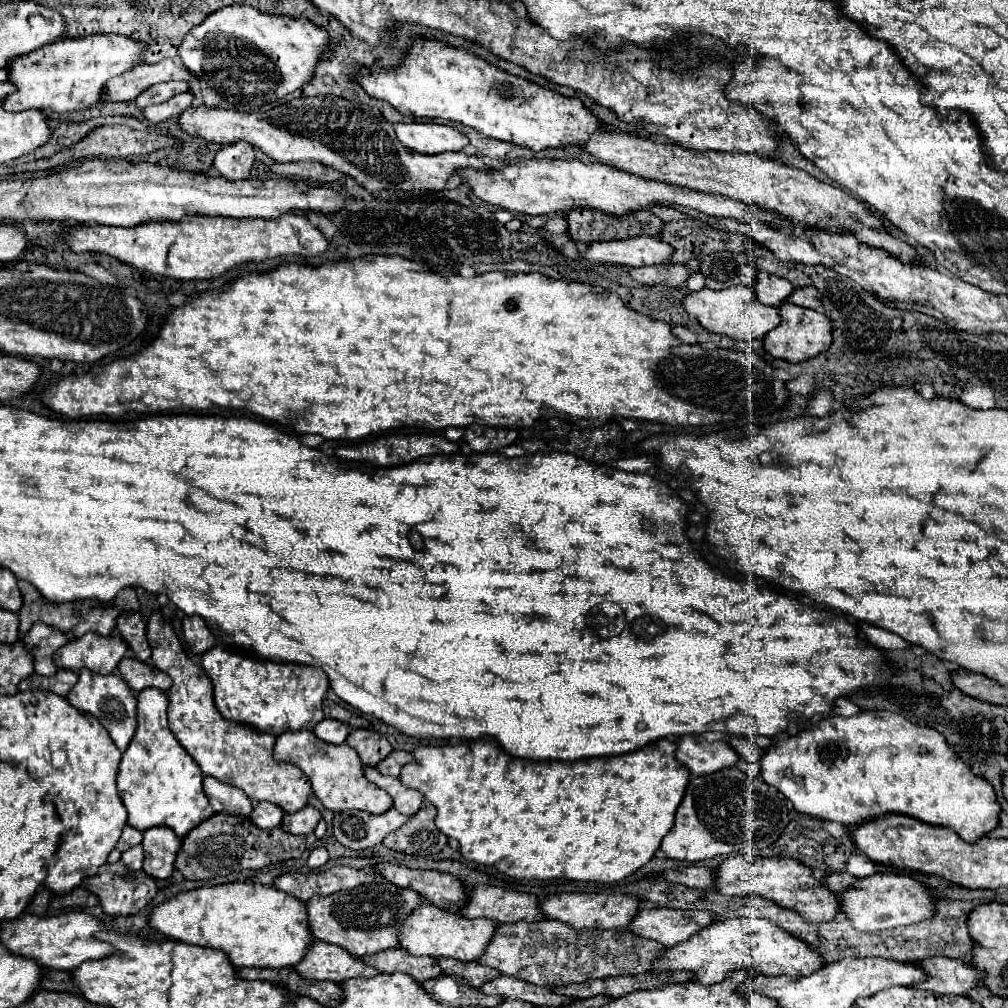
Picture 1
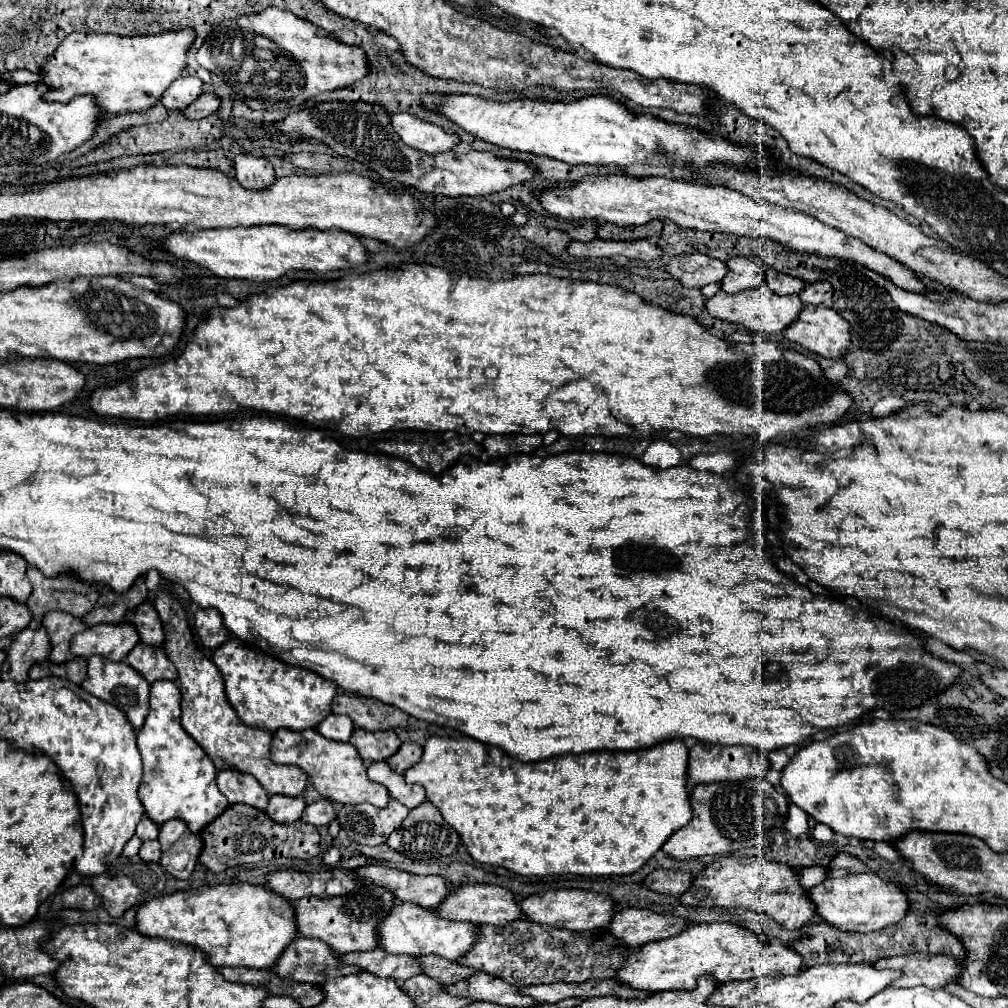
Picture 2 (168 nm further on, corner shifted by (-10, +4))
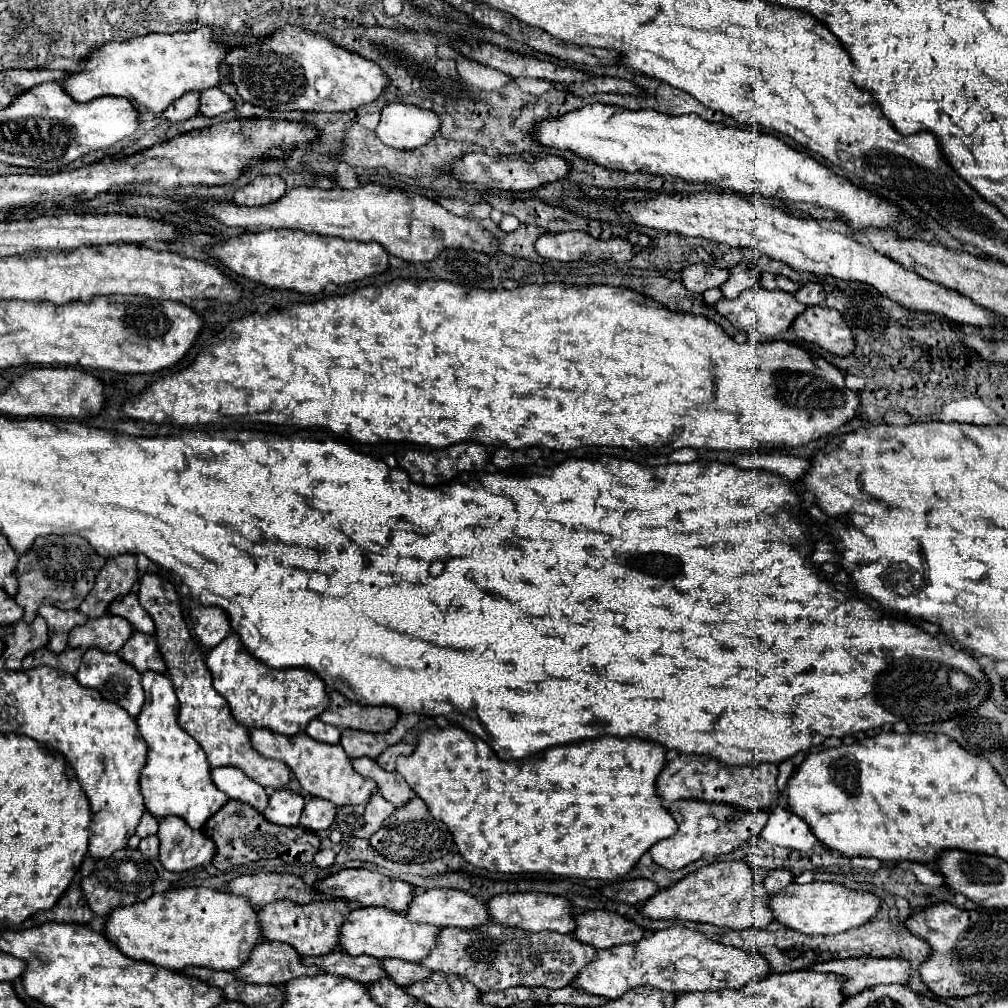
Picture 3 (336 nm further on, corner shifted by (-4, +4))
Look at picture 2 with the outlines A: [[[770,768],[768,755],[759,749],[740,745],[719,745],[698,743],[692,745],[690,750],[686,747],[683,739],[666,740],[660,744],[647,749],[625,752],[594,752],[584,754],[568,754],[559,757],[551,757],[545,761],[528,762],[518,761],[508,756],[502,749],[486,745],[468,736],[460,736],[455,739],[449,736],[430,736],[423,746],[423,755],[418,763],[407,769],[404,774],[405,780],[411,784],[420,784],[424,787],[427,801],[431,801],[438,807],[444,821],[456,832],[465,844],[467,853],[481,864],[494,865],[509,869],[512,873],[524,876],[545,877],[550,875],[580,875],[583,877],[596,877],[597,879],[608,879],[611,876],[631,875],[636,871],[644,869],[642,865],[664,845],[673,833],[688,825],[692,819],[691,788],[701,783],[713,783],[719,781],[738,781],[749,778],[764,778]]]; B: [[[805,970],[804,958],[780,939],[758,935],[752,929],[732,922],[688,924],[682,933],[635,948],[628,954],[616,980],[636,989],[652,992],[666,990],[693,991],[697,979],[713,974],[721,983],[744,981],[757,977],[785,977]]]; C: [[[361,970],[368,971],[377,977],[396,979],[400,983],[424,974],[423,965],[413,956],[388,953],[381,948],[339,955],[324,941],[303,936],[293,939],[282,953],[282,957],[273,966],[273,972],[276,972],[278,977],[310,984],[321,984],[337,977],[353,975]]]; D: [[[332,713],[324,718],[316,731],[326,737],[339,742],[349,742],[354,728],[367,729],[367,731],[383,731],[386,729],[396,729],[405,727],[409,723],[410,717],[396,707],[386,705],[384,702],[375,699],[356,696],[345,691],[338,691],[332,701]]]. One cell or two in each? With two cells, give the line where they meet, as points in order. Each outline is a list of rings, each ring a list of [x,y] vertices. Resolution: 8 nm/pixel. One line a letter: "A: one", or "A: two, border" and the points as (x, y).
A: two, border (689, 750), (687, 784), (690, 788)
B: one
C: two, border (339, 955), (344, 962), (356, 964), (361, 969)
D: two, border (332, 713), (345, 714), (355, 727)

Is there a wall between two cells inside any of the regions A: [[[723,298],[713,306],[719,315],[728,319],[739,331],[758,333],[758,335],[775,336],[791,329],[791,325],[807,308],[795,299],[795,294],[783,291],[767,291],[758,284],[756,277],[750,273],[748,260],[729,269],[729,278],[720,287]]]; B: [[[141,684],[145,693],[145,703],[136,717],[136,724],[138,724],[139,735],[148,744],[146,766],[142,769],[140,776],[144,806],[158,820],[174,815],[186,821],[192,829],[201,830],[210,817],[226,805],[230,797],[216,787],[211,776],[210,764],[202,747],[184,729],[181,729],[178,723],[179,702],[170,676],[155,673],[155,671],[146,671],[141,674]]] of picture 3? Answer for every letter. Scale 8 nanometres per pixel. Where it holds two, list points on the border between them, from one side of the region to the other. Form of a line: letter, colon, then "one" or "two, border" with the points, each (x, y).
A: two, border (757, 284), (744, 290), (736, 298), (723, 298)
B: one

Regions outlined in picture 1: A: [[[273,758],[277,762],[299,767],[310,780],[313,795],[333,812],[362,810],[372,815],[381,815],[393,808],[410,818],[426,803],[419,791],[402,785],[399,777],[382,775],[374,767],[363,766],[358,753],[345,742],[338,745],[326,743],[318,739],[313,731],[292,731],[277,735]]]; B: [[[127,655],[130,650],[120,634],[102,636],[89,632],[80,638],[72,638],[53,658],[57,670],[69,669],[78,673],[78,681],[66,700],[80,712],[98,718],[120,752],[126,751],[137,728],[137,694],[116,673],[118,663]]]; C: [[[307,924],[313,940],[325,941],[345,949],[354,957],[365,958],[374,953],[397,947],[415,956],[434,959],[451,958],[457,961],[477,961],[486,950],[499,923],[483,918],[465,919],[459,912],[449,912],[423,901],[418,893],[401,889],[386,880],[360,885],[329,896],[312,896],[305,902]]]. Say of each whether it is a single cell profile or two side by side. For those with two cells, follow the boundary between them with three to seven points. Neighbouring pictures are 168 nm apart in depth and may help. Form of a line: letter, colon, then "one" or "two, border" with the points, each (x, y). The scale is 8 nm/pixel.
A: two, border (365, 767), (363, 769), (365, 778), (376, 784), (391, 798), (393, 807)
B: two, border (115, 672), (101, 674), (88, 668), (83, 668), (78, 673)
C: two, border (423, 901), (401, 922), (397, 931), (397, 946)

